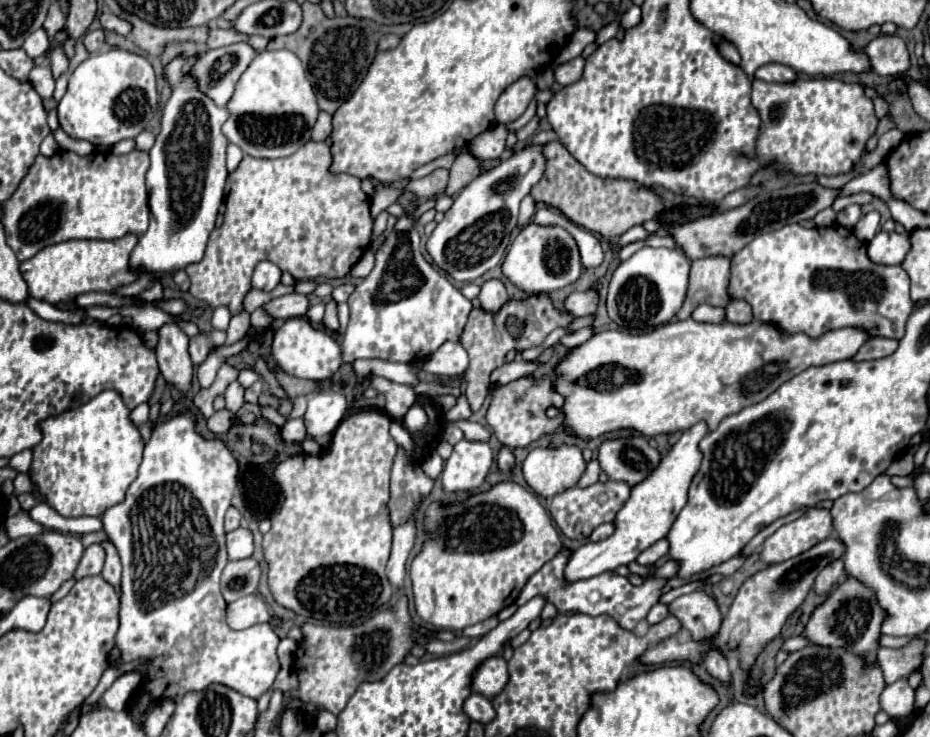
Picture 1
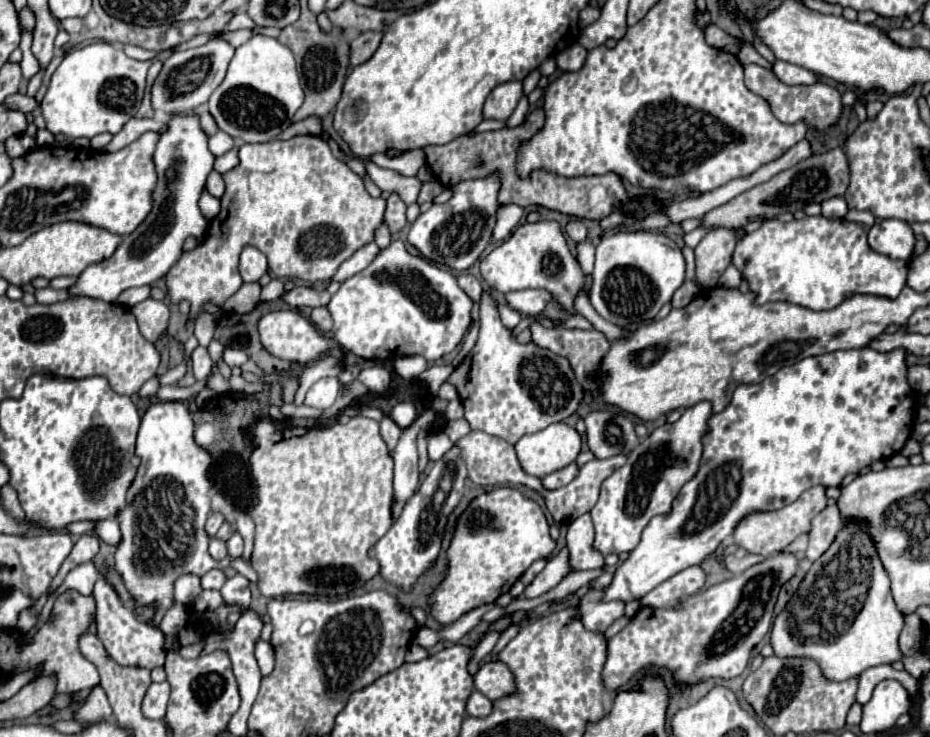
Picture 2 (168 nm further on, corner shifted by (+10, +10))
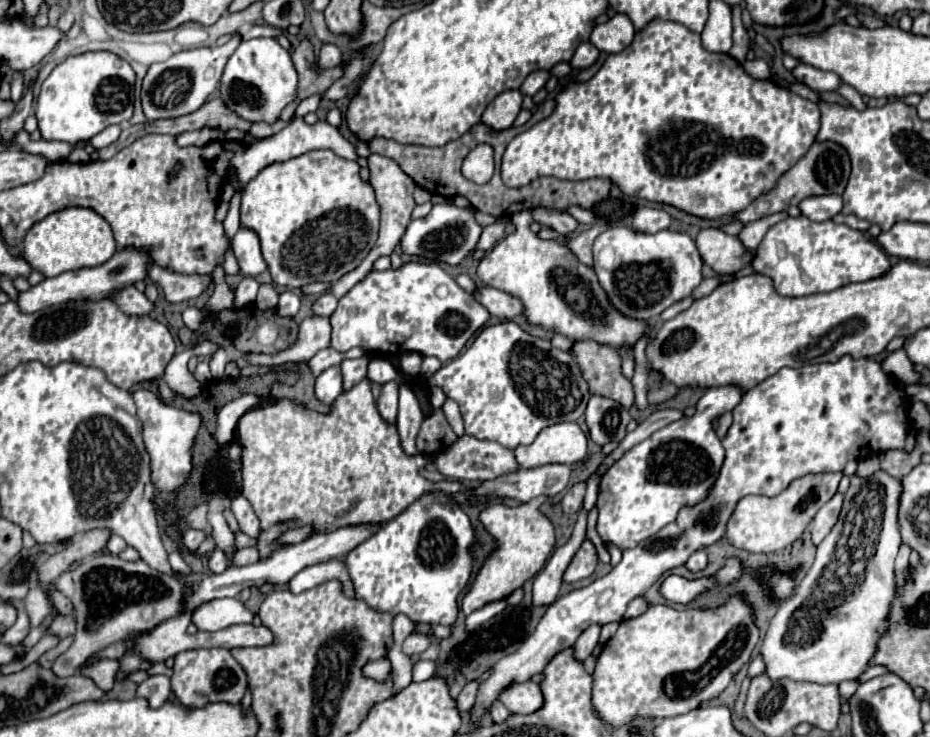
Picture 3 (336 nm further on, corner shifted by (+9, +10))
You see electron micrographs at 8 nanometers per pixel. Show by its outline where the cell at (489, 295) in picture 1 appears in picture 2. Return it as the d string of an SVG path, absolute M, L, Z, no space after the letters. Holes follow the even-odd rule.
M486 291L480 301L478 341L446 381L456 387L470 429L480 429L510 445L528 433L568 419L584 399L584 389L574 377L568 359L550 349L542 349L532 341L518 343L514 331L504 327L494 297Z

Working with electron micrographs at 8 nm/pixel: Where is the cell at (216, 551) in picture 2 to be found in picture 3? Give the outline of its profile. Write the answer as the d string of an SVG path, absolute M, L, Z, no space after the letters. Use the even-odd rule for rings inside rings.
M215 549L211 553L211 557L209 557L209 569L213 573L223 573L227 569L227 557L225 557L225 553L221 549Z

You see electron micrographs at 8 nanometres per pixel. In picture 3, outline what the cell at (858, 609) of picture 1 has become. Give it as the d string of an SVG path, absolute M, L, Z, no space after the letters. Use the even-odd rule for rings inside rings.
M877 471L867 479L855 475L851 477L851 487L845 493L839 521L817 547L817 557L795 587L795 595L779 605L775 617L769 623L761 645L761 655L767 665L765 671L771 679L789 677L793 681L827 685L859 679L861 673L869 667L879 639L889 631L889 613L895 599L895 557L901 545L901 535L897 529L899 495L899 479L887 475L885 471Z

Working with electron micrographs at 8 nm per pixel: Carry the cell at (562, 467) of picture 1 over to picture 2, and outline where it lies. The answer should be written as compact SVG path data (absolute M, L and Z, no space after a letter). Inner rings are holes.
M552 423L538 433L524 435L516 443L516 453L522 469L528 475L542 477L576 461L582 439L574 427Z

